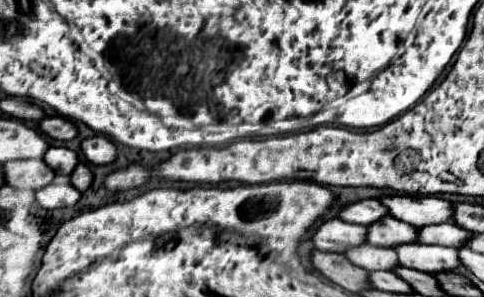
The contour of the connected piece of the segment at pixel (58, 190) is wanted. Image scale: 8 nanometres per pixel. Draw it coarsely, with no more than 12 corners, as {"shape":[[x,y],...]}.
{"shape":[[64,179],[36,191],[44,209],[72,207],[82,193]]}

